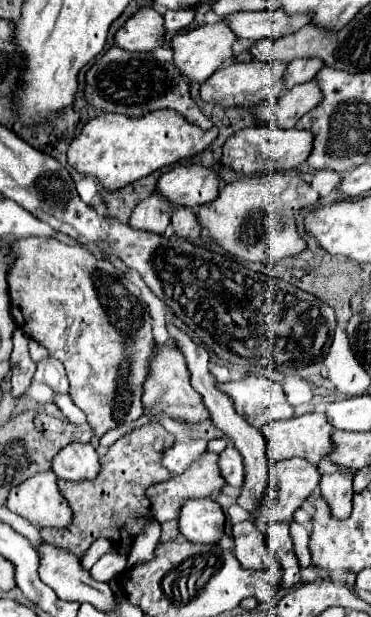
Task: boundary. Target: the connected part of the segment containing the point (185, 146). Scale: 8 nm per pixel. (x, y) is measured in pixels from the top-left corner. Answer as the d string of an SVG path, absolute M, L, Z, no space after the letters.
M156 110L142 118L128 118L124 114L102 112L86 122L82 132L72 140L68 148L68 164L80 174L88 174L100 180L106 190L118 190L150 172L170 166L182 158L190 158L208 148L218 136L218 128L202 130L190 124L178 112Z

